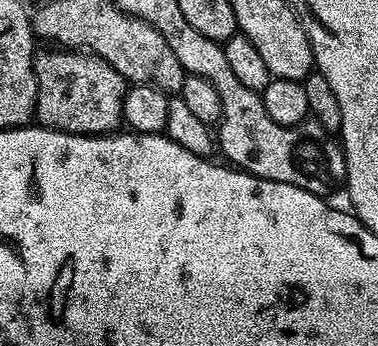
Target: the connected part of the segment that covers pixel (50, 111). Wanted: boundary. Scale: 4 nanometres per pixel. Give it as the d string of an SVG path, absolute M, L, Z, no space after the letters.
M56 47L56 52L40 51L35 58L37 102L34 119L44 128L72 132L78 136L111 134L123 124L123 99L129 87L109 62L86 50Z

